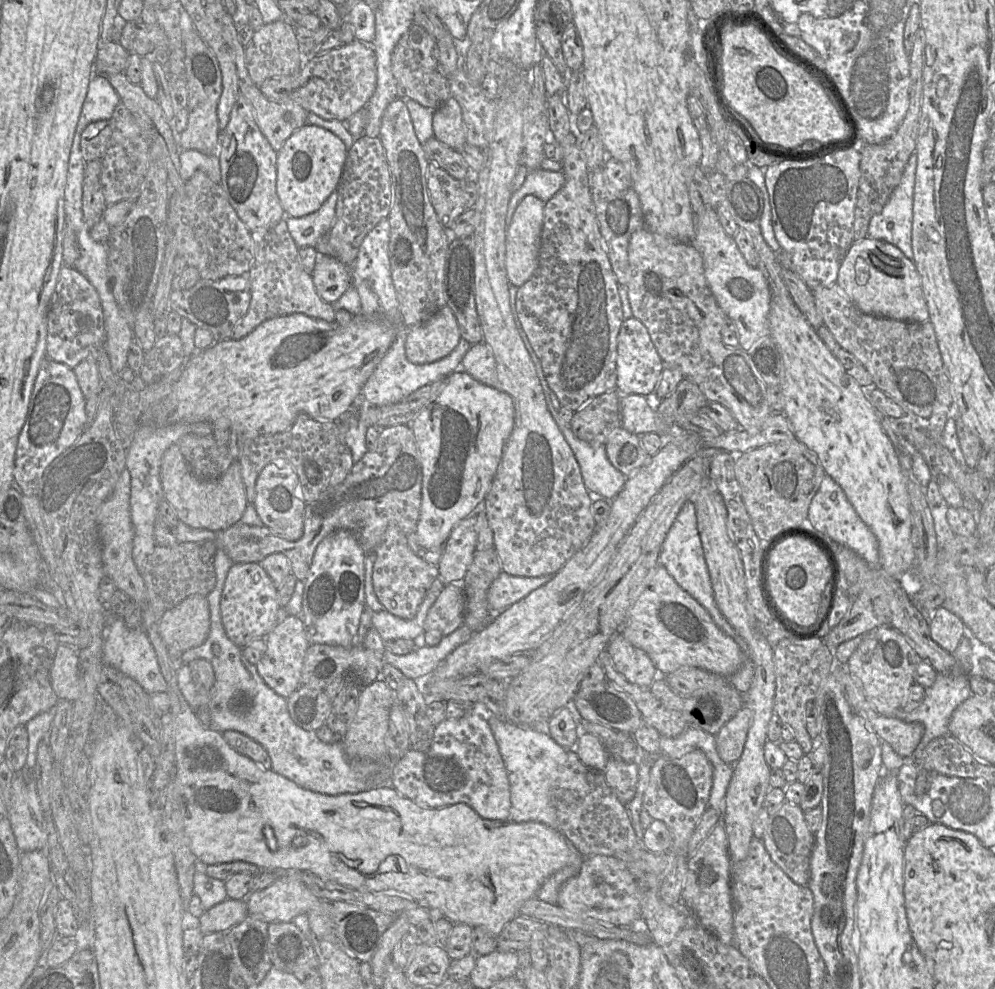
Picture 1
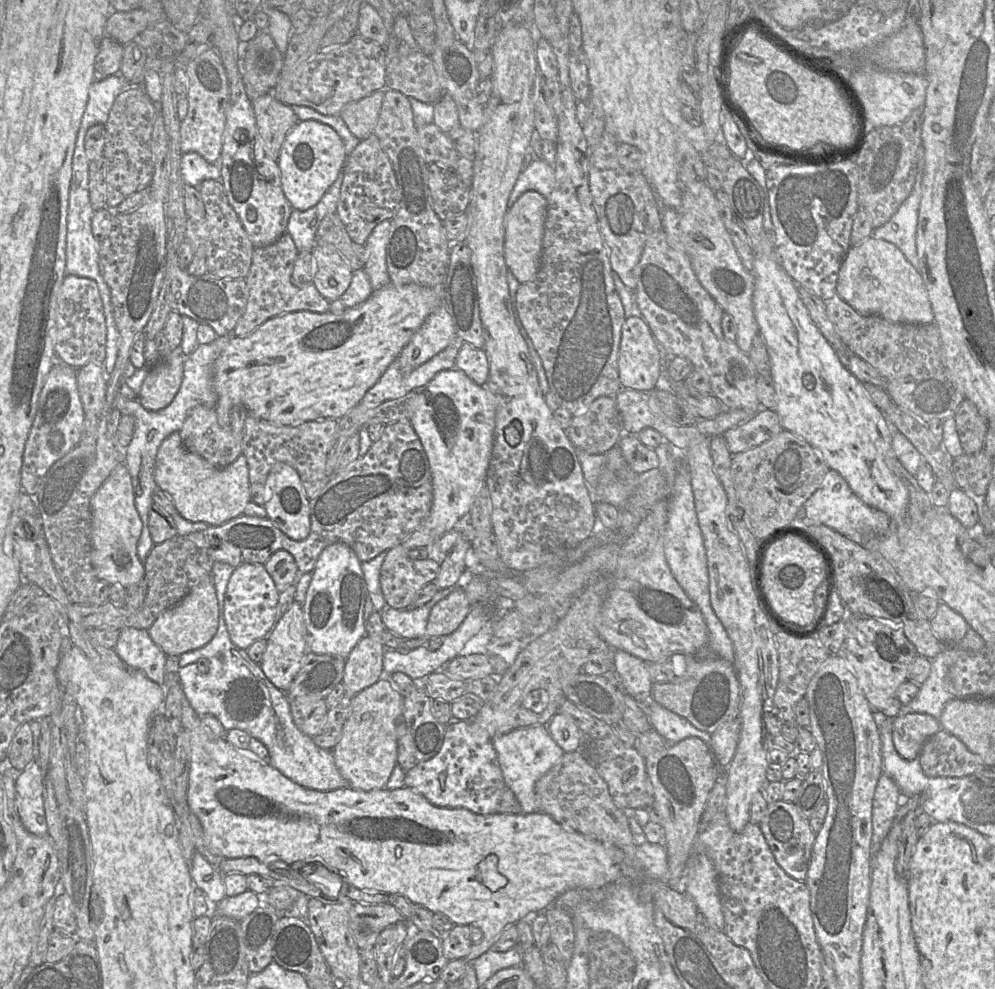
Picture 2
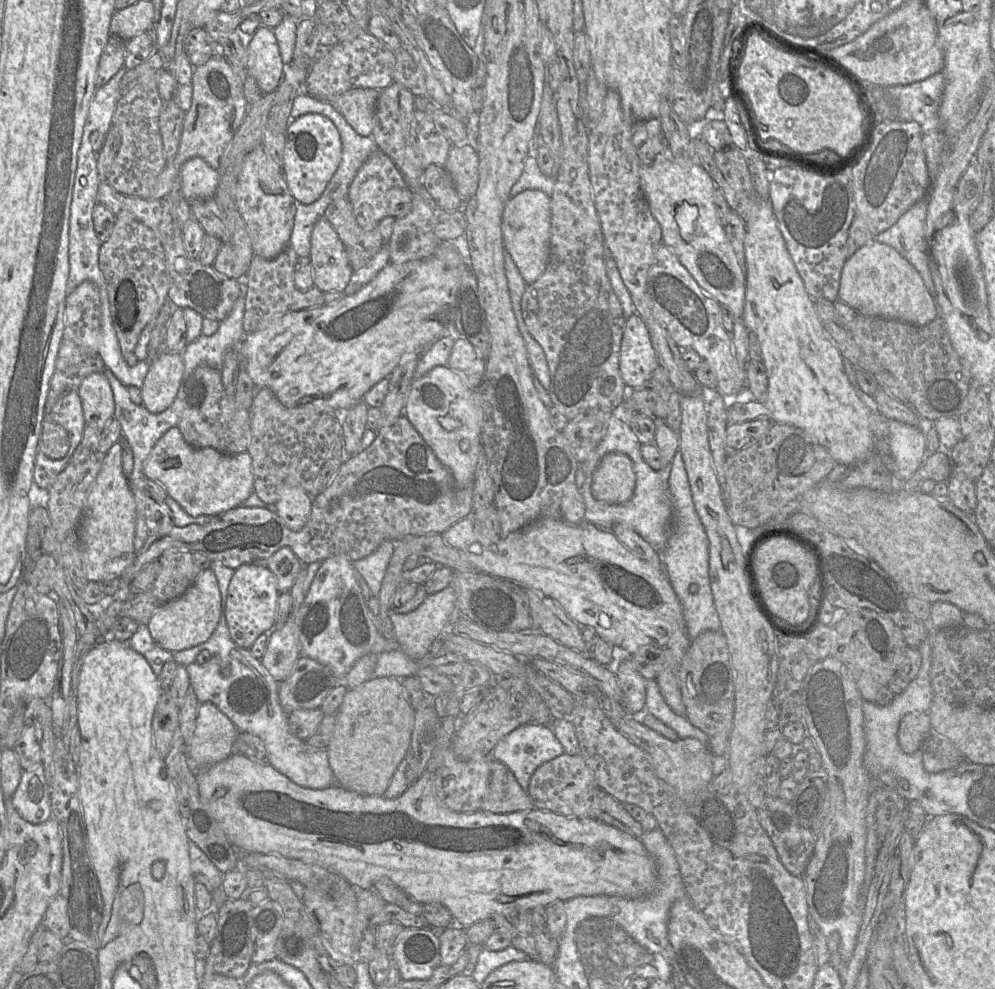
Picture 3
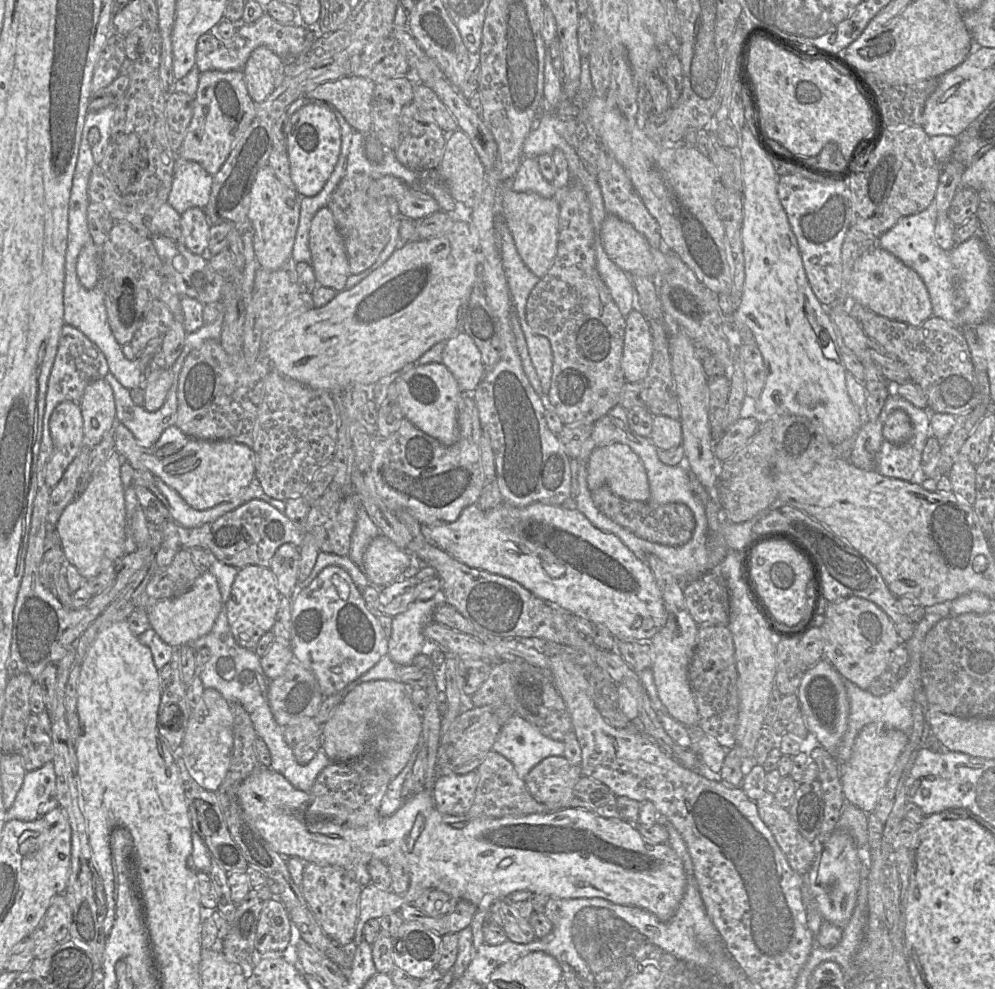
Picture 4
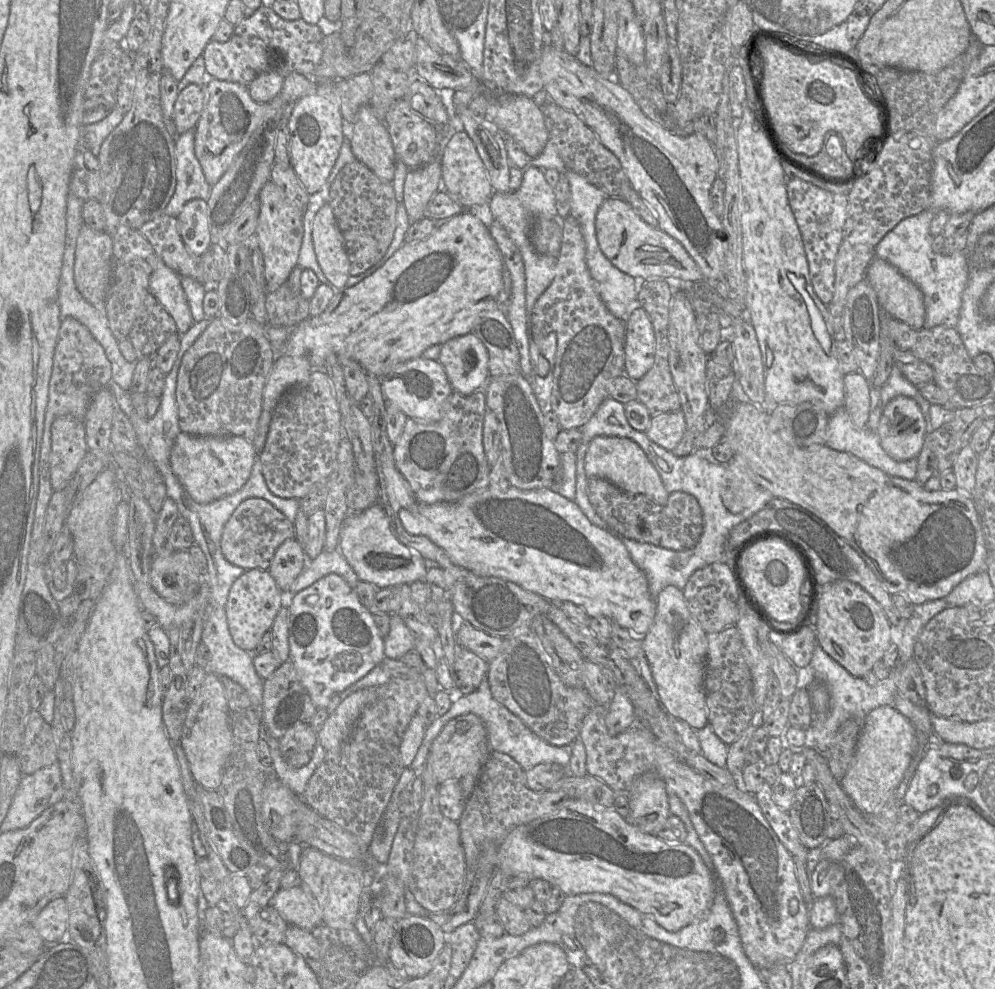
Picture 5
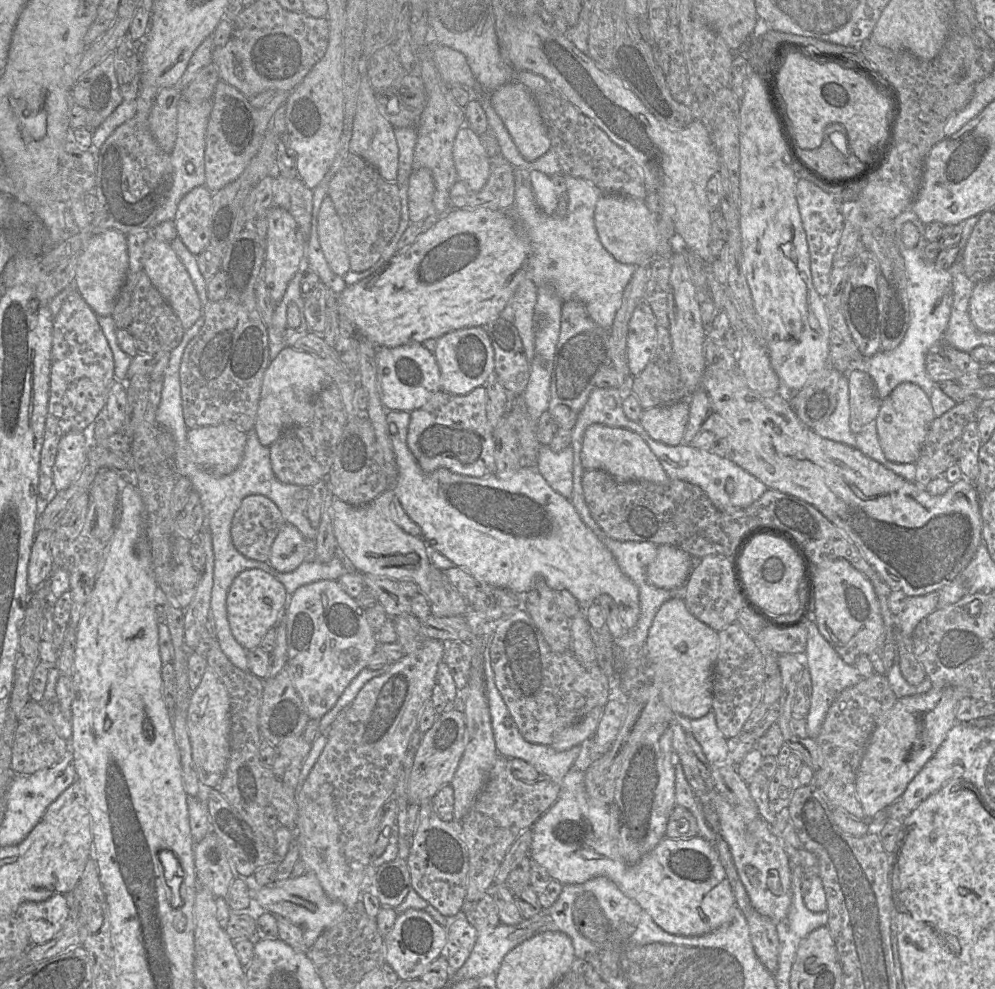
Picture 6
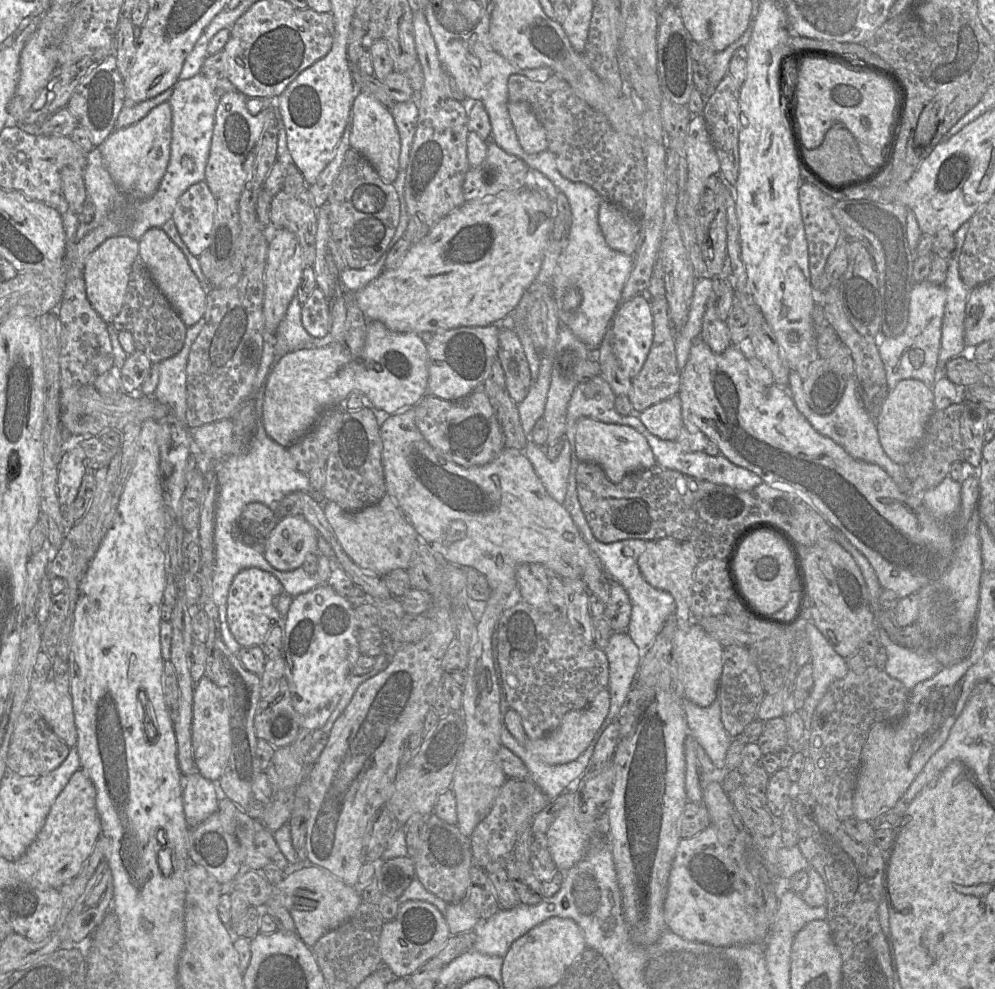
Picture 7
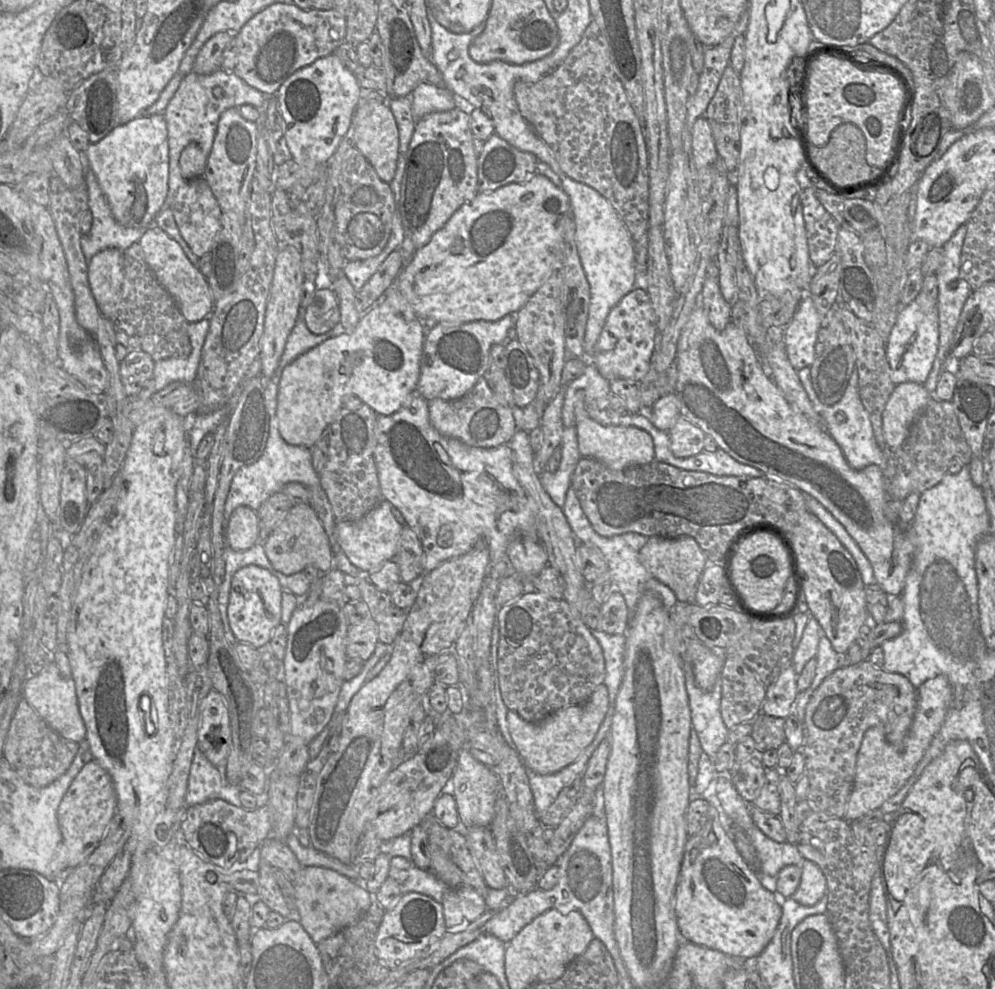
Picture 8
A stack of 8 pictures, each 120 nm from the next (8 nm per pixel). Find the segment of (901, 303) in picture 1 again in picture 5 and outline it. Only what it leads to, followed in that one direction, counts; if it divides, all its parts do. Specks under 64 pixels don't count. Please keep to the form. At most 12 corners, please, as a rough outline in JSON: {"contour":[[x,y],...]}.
{"contour":[[886,260],[866,280],[883,312],[922,330],[922,291]]}

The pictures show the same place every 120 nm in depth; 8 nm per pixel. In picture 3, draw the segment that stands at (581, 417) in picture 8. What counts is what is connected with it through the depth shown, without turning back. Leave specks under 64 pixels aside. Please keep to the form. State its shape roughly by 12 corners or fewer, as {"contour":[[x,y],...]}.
{"contour":[[609,452],[594,472],[596,500],[621,504],[635,484],[632,460]]}

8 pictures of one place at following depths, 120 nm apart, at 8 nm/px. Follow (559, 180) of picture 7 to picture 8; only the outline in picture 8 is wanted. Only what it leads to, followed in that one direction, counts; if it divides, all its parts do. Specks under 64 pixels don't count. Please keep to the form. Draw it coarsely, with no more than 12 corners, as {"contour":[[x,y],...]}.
{"contour":[[553,171],[570,200],[590,300],[591,360],[609,312],[636,286],[635,249],[603,195]]}

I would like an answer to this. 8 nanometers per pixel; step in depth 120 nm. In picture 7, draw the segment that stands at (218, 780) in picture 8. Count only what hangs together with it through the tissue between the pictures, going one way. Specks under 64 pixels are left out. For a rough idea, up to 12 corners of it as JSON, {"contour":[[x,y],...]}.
{"contour":[[184,777],[183,808],[193,828],[218,812],[216,783]]}

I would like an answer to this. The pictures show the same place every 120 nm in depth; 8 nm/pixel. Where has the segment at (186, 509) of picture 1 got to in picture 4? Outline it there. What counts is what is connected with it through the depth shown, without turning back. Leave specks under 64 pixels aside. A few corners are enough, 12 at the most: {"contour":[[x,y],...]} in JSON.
{"contour":[[116,421],[115,450],[196,510],[232,500],[255,477],[252,447],[171,426],[138,445]]}

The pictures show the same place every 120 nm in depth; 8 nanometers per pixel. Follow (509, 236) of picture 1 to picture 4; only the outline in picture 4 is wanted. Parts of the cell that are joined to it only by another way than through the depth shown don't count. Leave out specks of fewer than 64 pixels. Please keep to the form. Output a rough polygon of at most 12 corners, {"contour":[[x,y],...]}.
{"contour":[[502,187],[502,215],[539,278],[557,253],[559,202]]}

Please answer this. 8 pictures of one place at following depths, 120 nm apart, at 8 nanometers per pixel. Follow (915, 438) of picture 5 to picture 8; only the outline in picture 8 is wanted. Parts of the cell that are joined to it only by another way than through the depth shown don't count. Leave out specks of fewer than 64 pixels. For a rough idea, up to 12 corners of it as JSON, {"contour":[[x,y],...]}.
{"contour":[[923,384],[893,389],[882,413],[887,449],[897,449],[931,400]]}

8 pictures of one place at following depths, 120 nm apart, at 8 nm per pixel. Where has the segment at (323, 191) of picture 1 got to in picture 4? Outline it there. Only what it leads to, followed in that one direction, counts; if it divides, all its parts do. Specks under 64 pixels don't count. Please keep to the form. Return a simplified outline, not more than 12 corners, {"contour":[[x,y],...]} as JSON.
{"contour":[[326,102],[301,107],[288,123],[290,175],[314,197],[341,151]]}

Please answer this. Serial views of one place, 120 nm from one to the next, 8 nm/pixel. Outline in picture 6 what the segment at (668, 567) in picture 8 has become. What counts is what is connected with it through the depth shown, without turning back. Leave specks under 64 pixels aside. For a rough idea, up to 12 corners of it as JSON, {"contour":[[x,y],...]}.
{"contour":[[658,546],[646,569],[655,587],[675,589],[689,578],[695,559]]}

